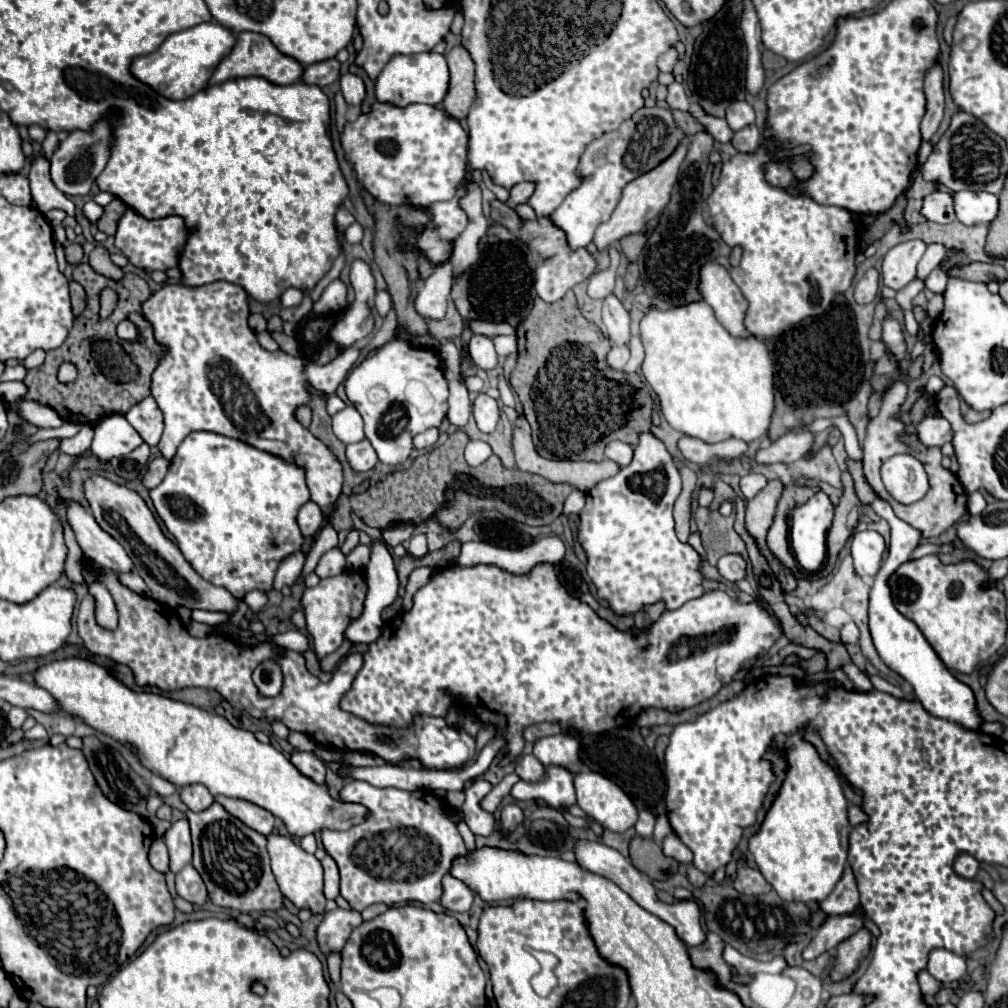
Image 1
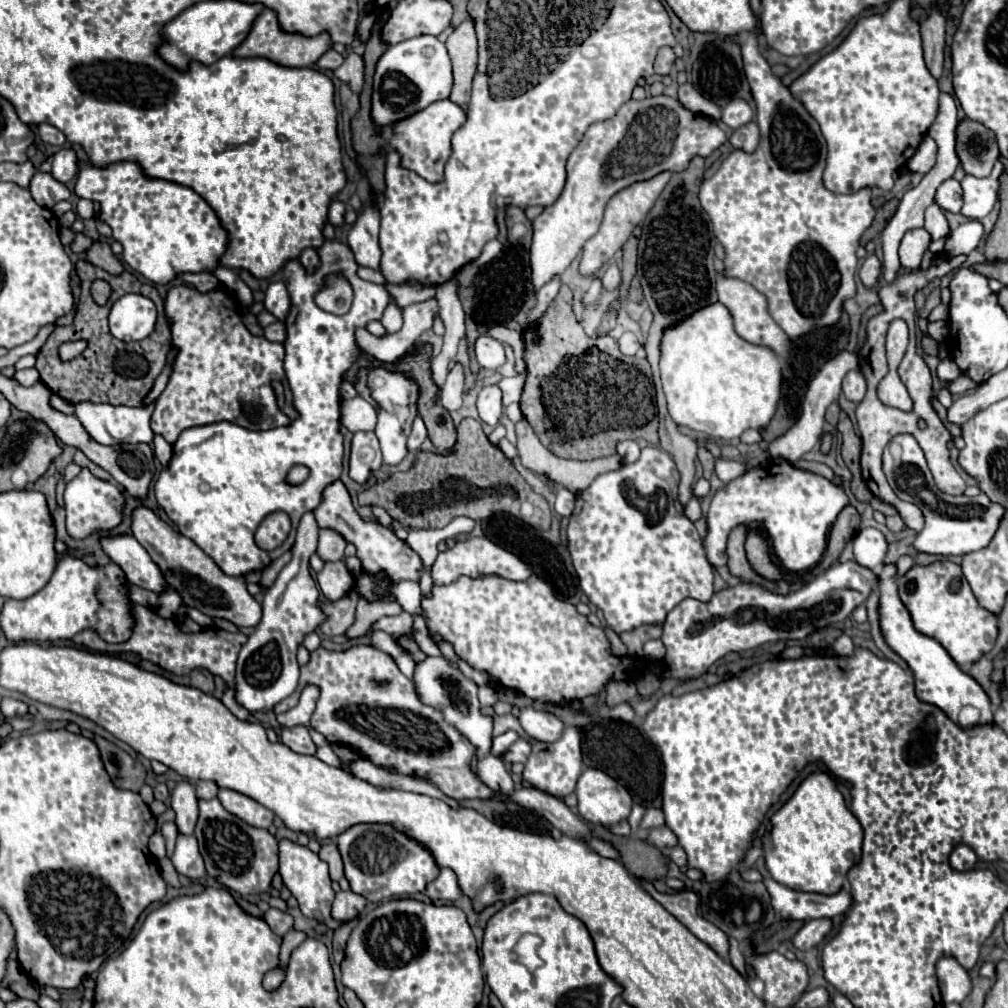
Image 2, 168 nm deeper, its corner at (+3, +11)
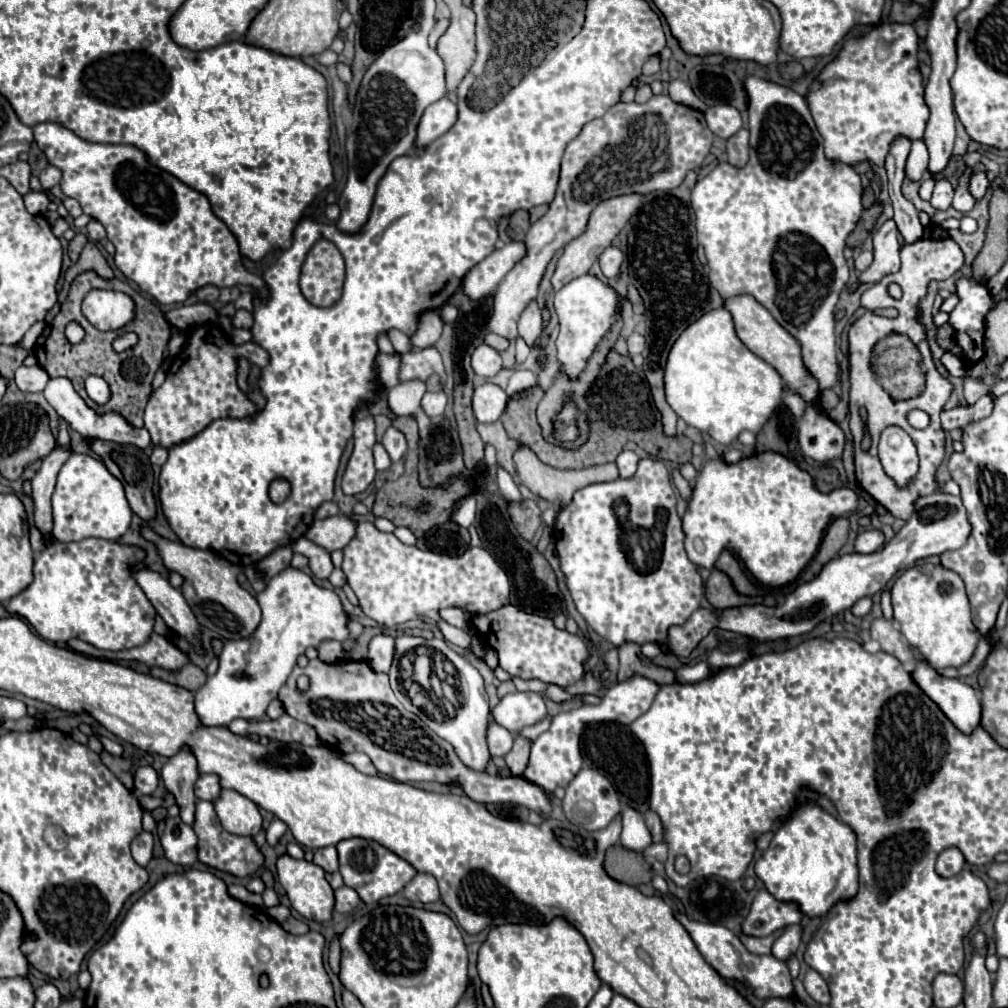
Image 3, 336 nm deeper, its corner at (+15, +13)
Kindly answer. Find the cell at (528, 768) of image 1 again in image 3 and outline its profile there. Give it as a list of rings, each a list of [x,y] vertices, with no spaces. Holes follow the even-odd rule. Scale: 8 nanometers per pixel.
[[[490,721],[486,741],[488,741],[488,749],[490,749],[492,757],[504,757],[512,749],[514,737],[512,737],[512,733],[508,729],[504,729],[498,723]]]

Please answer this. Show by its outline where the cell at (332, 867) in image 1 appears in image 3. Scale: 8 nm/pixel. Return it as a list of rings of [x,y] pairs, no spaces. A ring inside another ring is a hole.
[[[322,847],[322,849],[314,851],[314,863],[318,867],[322,867],[326,873],[338,871],[338,853],[336,853],[336,847]]]

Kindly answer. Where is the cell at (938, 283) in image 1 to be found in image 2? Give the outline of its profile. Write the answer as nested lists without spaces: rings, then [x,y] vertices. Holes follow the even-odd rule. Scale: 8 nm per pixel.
[[[968,221],[948,233],[942,253],[952,253],[952,257],[958,257],[960,253],[968,255],[970,251],[974,251],[978,247],[982,235],[984,235],[982,225],[978,221]]]

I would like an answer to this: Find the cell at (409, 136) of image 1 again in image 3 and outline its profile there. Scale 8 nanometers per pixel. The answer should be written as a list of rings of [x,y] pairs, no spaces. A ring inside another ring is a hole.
[[[442,97],[440,101],[432,103],[420,119],[416,147],[426,147],[434,139],[444,135],[456,123],[456,117],[458,117],[456,103],[452,103],[448,97]]]

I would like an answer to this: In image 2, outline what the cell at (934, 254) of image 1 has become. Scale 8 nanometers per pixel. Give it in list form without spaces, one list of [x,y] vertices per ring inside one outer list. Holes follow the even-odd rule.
[[[932,203],[932,205],[926,209],[926,223],[924,223],[924,229],[930,233],[932,241],[938,241],[938,239],[946,237],[948,231],[950,231],[946,217],[944,217],[942,209],[940,209],[936,203]]]

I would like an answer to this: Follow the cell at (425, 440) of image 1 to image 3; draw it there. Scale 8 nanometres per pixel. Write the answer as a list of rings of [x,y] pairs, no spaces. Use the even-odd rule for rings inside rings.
[[[390,427],[390,429],[384,433],[382,445],[384,445],[384,449],[388,451],[388,455],[390,455],[390,459],[392,459],[394,463],[400,461],[400,459],[404,457],[404,453],[406,453],[406,439],[404,439],[404,435],[402,435],[398,429],[394,429],[394,427]]]

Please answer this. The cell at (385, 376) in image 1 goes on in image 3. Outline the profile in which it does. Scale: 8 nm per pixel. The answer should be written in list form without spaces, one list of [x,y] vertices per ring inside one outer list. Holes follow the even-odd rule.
[[[380,443],[374,445],[374,461],[376,461],[376,469],[378,469],[378,471],[386,471],[386,469],[392,465],[386,449],[384,449]]]

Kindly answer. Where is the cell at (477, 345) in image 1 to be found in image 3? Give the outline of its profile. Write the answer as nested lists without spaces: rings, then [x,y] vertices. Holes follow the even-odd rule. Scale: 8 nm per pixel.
[[[480,345],[472,353],[472,369],[480,377],[494,377],[502,369],[502,357],[496,349]]]

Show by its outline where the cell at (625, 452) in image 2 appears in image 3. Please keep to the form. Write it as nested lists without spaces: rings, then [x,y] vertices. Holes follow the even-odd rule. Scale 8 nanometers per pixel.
[[[622,451],[620,455],[618,455],[618,459],[616,459],[616,465],[618,465],[618,469],[620,469],[620,477],[622,479],[628,479],[628,477],[632,477],[634,473],[636,473],[636,467],[638,467],[638,455],[634,453],[634,451]]]

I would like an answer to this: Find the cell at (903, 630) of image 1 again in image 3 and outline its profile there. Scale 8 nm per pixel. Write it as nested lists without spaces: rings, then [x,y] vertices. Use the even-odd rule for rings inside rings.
[[[920,663],[912,677],[962,733],[970,735],[980,725],[980,699],[970,685],[942,677],[926,663]]]

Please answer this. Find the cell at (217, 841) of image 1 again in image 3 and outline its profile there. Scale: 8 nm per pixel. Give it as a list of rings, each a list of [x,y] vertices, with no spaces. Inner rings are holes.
[[[198,801],[194,831],[198,835],[198,859],[204,865],[210,865],[220,871],[228,871],[236,877],[252,877],[254,873],[258,873],[262,869],[264,857],[262,857],[260,849],[254,845],[254,841],[250,837],[238,837],[238,835],[224,831],[220,821],[216,819],[214,805],[210,801]]]

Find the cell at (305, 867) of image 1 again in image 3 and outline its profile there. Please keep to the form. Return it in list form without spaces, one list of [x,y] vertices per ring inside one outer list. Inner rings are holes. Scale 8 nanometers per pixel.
[[[290,855],[278,859],[278,879],[286,889],[292,907],[312,921],[330,921],[334,911],[334,890],[326,880],[326,873],[322,867],[296,861]],[[314,889],[322,889],[320,893]]]

